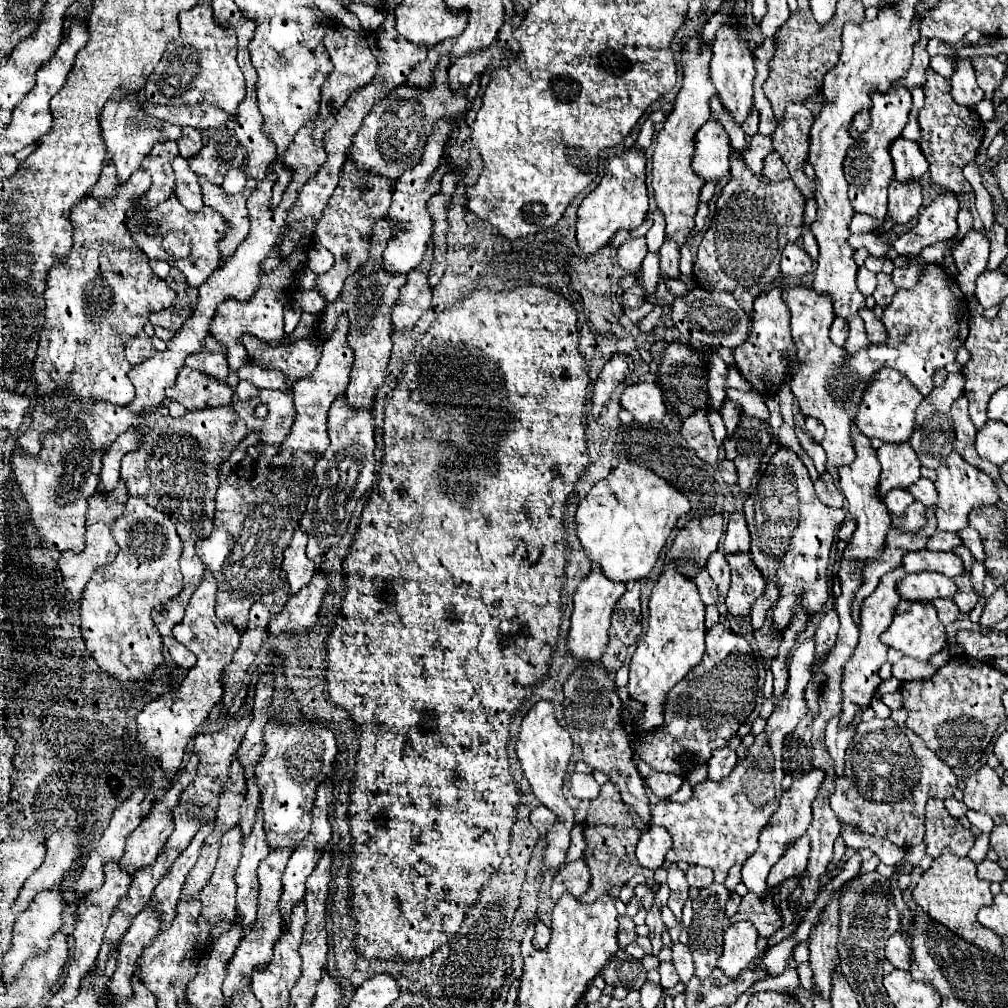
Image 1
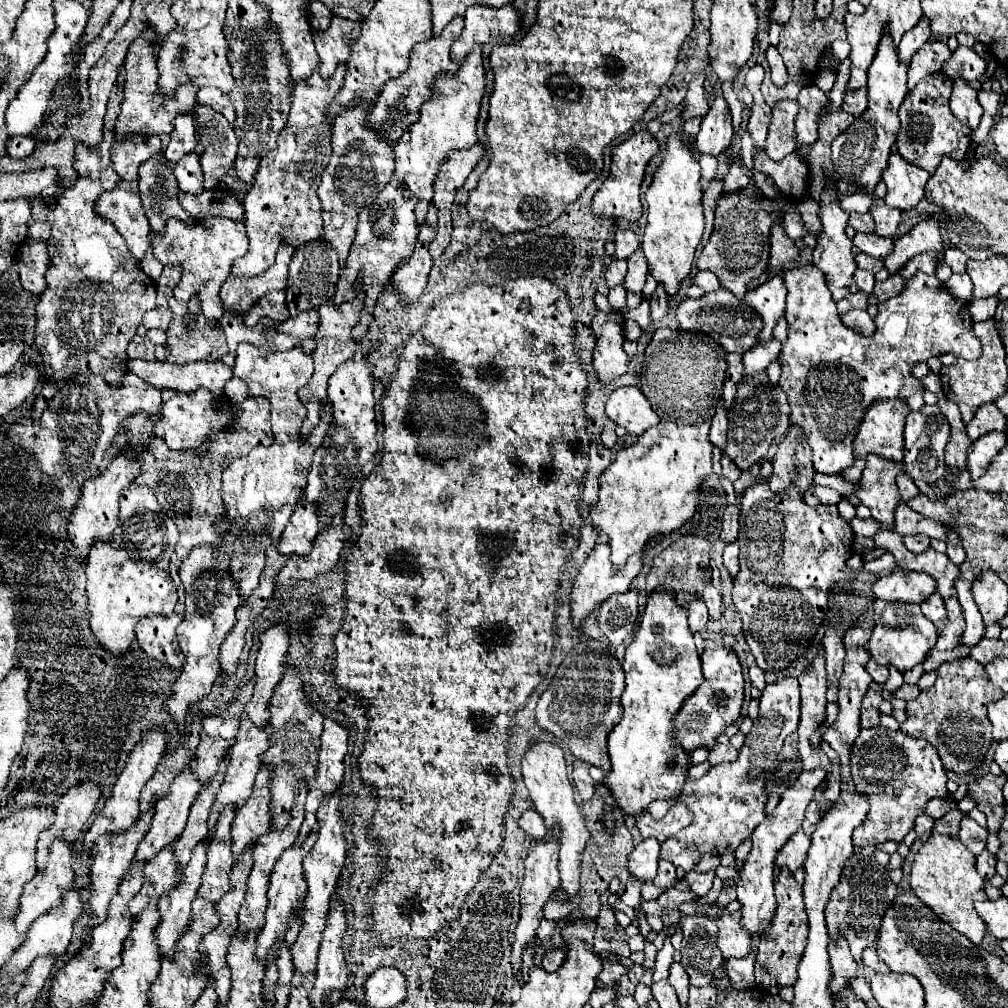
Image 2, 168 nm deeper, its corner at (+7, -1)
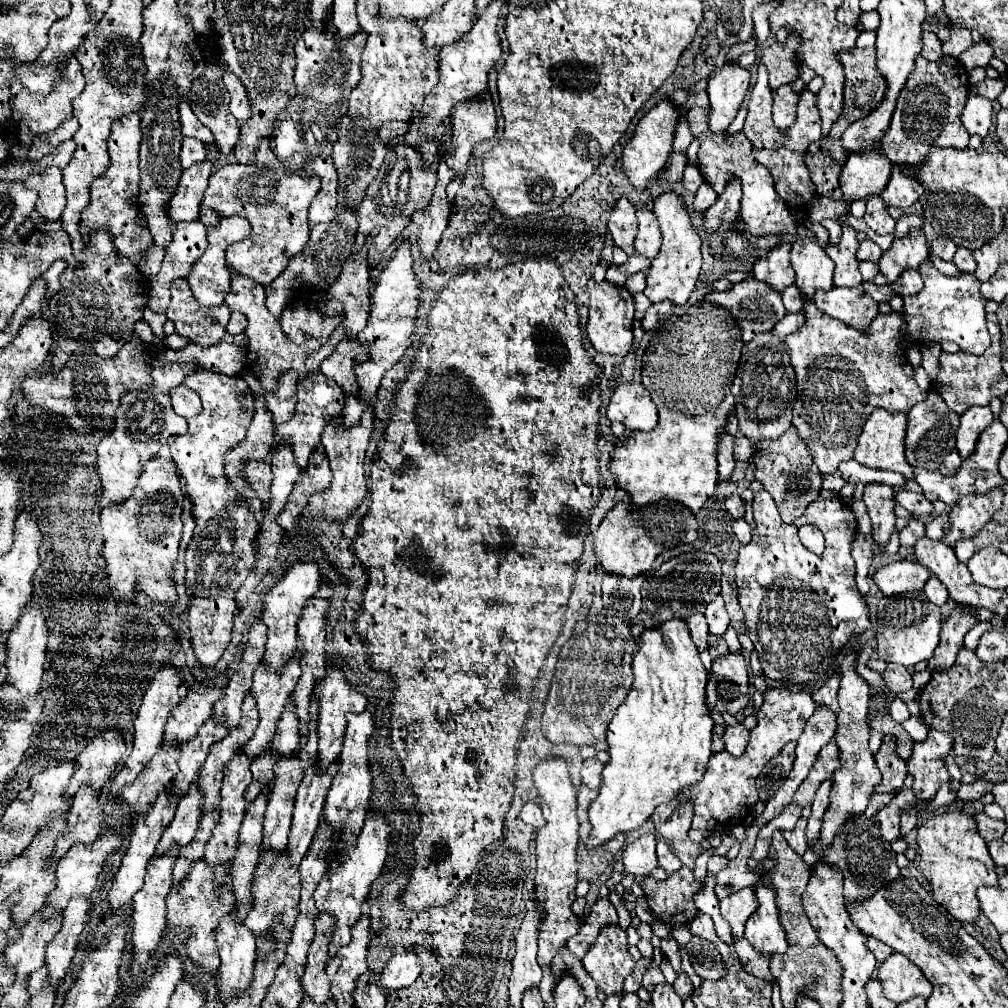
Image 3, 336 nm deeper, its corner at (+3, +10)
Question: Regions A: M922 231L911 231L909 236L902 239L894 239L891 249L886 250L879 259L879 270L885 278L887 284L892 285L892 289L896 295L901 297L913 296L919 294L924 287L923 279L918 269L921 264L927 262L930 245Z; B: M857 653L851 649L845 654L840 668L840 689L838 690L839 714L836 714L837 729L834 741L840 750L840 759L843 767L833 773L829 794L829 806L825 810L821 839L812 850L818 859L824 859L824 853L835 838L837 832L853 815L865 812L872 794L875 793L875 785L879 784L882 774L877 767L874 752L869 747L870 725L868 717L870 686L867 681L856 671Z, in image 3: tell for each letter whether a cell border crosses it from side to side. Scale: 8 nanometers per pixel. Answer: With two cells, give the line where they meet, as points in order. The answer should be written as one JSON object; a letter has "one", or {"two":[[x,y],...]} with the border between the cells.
{"A":{"two":[[917,270],[914,268],[906,269],[891,284]]},"B":"one"}

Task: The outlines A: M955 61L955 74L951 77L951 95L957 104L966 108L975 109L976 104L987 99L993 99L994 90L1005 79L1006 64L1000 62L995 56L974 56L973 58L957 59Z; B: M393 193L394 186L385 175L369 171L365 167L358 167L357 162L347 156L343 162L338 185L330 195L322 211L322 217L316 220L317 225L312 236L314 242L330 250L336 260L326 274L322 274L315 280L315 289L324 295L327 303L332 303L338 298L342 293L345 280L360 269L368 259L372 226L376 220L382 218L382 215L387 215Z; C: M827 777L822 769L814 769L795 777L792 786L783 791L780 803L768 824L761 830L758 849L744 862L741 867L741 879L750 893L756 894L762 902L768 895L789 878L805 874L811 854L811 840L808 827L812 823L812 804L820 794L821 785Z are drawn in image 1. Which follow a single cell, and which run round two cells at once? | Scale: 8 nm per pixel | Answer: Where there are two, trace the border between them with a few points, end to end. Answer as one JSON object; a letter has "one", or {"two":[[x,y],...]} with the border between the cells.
{"A":{"two":[[969,59],[973,68],[974,80],[985,96]]},"B":"one","C":{"two":[[806,833],[771,866],[766,877],[770,893]]}}

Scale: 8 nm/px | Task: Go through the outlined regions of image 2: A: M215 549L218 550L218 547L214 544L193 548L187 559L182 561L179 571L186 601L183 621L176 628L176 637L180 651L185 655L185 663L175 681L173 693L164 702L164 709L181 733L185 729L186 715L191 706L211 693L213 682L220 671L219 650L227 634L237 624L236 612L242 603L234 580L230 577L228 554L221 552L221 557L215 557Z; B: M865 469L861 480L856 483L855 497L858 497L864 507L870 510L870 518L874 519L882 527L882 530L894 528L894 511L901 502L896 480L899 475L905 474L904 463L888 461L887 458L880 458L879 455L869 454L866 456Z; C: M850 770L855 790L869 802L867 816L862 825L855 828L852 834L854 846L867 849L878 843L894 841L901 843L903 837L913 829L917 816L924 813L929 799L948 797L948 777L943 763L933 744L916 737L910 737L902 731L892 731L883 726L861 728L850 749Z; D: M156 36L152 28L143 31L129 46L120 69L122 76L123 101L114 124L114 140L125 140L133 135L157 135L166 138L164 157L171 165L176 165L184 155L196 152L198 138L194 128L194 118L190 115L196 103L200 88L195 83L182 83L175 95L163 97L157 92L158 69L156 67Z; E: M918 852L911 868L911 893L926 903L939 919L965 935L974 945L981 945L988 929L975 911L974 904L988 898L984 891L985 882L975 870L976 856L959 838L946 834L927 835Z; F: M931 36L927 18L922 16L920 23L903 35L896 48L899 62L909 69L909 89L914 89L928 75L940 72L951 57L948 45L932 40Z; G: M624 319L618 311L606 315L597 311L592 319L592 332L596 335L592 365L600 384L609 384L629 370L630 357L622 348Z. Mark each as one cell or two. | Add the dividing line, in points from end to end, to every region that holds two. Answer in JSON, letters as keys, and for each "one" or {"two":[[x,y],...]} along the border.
{"A":"one","B":"one","C":"one","D":{"two":[[189,114],[179,114],[172,121],[172,130],[166,138]]},"E":"one","F":{"two":[[931,40],[929,39],[925,42],[912,55],[908,65]]},"G":"one"}

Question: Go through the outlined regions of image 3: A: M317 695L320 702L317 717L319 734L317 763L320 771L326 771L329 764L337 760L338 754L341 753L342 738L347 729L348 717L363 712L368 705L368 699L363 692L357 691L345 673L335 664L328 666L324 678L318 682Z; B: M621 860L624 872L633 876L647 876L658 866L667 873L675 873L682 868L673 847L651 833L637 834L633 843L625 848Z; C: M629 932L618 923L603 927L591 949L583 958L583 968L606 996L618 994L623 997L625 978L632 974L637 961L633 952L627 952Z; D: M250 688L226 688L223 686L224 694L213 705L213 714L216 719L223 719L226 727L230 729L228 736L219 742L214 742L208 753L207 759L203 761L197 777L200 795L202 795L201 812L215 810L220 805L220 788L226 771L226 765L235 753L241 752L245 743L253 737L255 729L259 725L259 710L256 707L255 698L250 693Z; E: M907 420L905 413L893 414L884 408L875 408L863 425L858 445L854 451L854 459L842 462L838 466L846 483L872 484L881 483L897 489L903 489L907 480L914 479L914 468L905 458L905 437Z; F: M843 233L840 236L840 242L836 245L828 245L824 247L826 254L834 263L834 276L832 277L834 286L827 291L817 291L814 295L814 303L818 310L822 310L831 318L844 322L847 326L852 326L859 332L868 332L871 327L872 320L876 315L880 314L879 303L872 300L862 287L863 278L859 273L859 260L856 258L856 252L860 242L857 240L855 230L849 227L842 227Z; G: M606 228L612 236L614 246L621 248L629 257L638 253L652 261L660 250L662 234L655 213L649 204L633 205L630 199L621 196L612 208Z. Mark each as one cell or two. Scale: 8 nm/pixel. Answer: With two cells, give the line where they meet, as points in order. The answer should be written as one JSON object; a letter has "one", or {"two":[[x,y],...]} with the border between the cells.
{"A":"one","B":{"two":[[656,836],[655,854],[659,865]]},"C":"one","D":{"two":[[249,693],[242,699],[238,722],[230,729]]},"E":{"two":[[854,458],[864,466],[896,471],[906,480]]},"F":{"two":[[834,285],[848,286],[861,285]]},"G":{"two":[[635,205],[634,214],[637,220],[637,233],[633,244],[636,252]]}}

